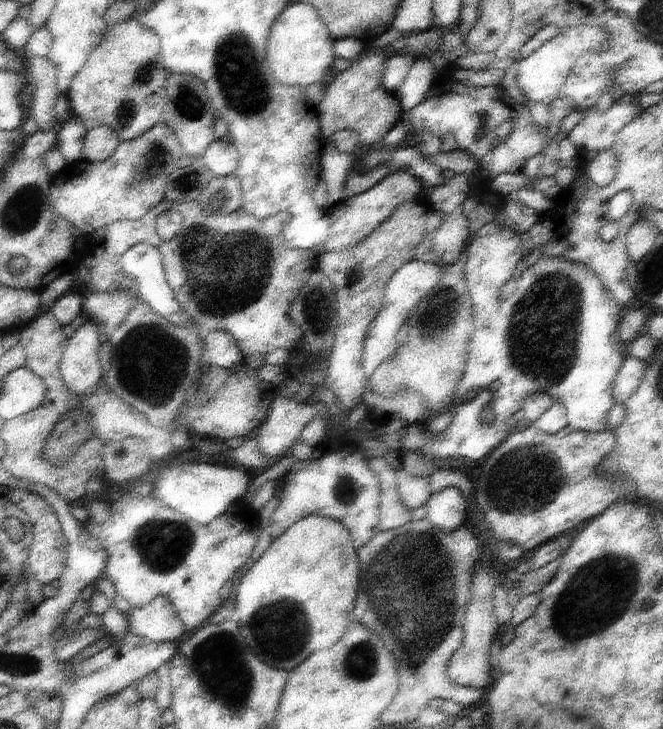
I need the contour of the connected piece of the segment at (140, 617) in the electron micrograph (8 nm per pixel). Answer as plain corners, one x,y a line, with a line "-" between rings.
115,594
115,602
111,606
129,614
129,632
147,638
149,642
173,642
187,632
185,622
179,618
167,596
157,596
145,608
131,608
121,594

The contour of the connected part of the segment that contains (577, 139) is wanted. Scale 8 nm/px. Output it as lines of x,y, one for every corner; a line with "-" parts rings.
637,94
635,96
623,96
621,100
613,102
613,106
607,112
597,110
595,106
589,110
583,110
583,118
579,124
569,132
569,140
575,144
577,150
611,150
617,132
633,122
639,114
637,106

